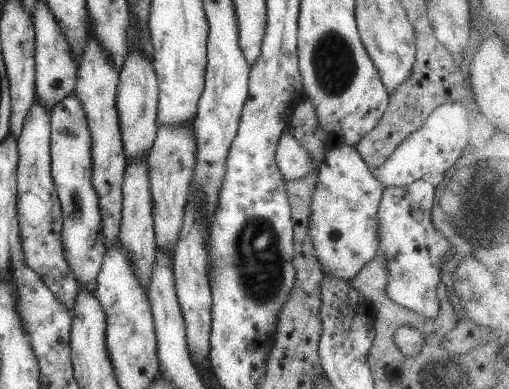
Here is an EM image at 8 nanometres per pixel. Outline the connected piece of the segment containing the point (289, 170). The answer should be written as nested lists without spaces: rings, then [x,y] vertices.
[[[286,129],[277,139],[275,162],[285,181],[303,178],[311,169],[315,169],[315,163],[305,147]]]

